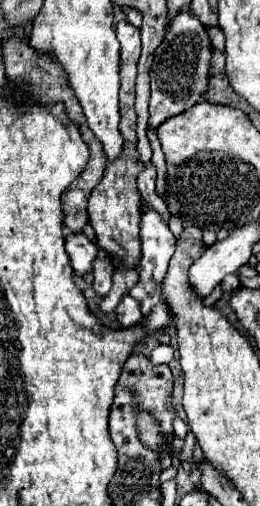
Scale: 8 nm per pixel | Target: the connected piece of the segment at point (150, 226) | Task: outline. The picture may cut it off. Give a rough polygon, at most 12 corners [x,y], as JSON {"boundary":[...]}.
{"boundary":[[154,209],[140,221],[140,277],[130,295],[144,315],[162,299],[176,237]]}

